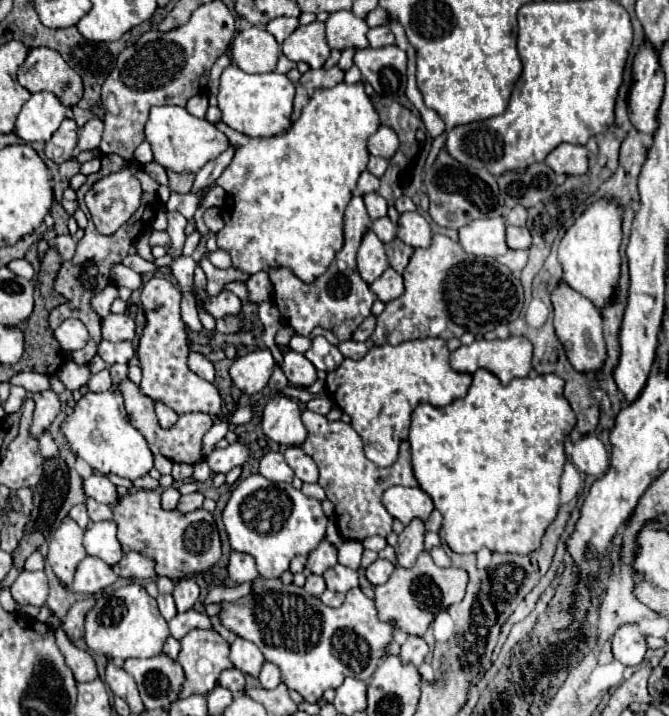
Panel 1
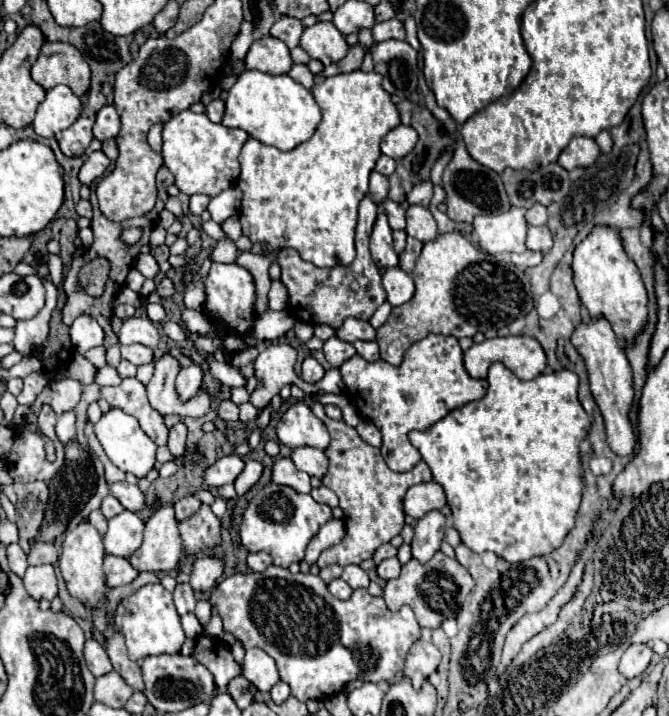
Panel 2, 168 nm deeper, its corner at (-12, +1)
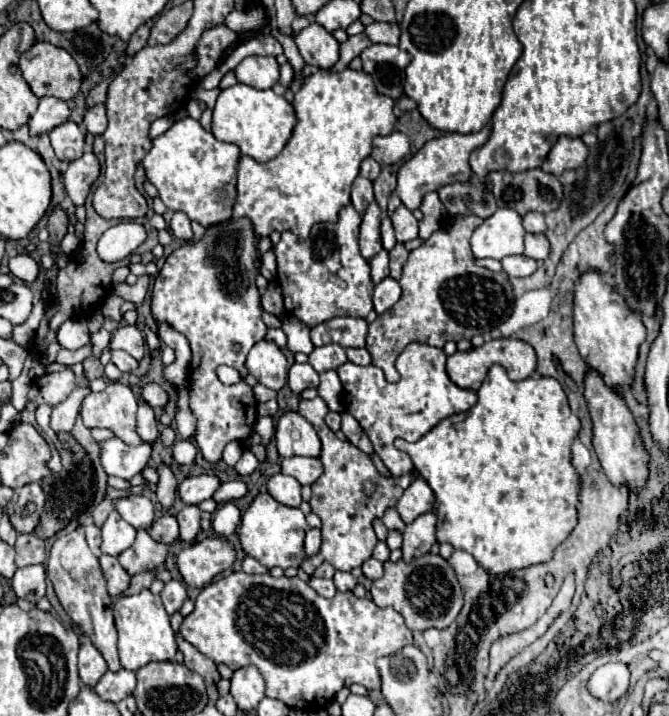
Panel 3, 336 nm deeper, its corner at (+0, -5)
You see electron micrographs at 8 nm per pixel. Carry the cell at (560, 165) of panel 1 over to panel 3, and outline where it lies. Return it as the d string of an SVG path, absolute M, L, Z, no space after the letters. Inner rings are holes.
M560 136L558 142L554 144L554 148L550 150L542 170L554 176L560 176L566 170L576 170L580 168L580 164L584 164L588 156L588 148L580 138L568 138L568 136Z

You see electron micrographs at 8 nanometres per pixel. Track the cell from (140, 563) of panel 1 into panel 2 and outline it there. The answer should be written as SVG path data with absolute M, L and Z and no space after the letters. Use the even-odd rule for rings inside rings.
M164 506L146 522L144 542L128 560L140 572L170 572L178 566L180 556L182 538L174 520L174 508Z

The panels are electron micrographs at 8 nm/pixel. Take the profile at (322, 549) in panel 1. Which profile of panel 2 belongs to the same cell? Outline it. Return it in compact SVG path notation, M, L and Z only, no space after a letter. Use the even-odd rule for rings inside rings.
M314 402L312 412L326 424L330 432L330 446L326 448L326 456L330 460L328 472L322 478L322 484L330 488L338 500L340 508L344 512L344 526L346 526L346 536L340 544L324 550L318 558L318 566L324 568L328 564L340 564L340 566L350 566L350 564L360 564L362 560L372 558L372 554L386 542L390 542L396 534L400 534L404 526L404 508L402 508L402 498L406 490L414 484L420 482L430 482L432 472L424 460L420 460L410 472L392 472L386 462L382 460L382 454L378 448L366 444L358 432L352 426L346 426L342 420L330 420L324 414L324 406L320 402Z

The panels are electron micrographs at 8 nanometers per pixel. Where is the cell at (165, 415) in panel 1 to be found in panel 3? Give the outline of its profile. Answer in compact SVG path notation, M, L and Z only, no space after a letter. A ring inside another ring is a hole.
M162 462L162 464L158 464L158 478L160 480L158 480L156 496L164 508L170 508L174 504L174 498L176 498L176 486L178 486L176 476L170 470L170 466Z

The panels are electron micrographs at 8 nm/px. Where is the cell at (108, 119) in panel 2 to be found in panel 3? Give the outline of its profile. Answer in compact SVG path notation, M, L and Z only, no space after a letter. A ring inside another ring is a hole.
M98 104L98 106L92 106L86 116L84 116L84 126L86 126L86 132L94 134L94 136L100 136L106 126L108 126L108 118L106 118L106 108L104 104Z

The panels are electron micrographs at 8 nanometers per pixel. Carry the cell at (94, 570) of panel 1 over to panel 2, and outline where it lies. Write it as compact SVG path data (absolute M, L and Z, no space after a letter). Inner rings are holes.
M106 556L104 558L104 574L106 574L106 584L110 588L116 588L116 586L130 584L138 576L138 570L132 568L132 564L126 558Z

